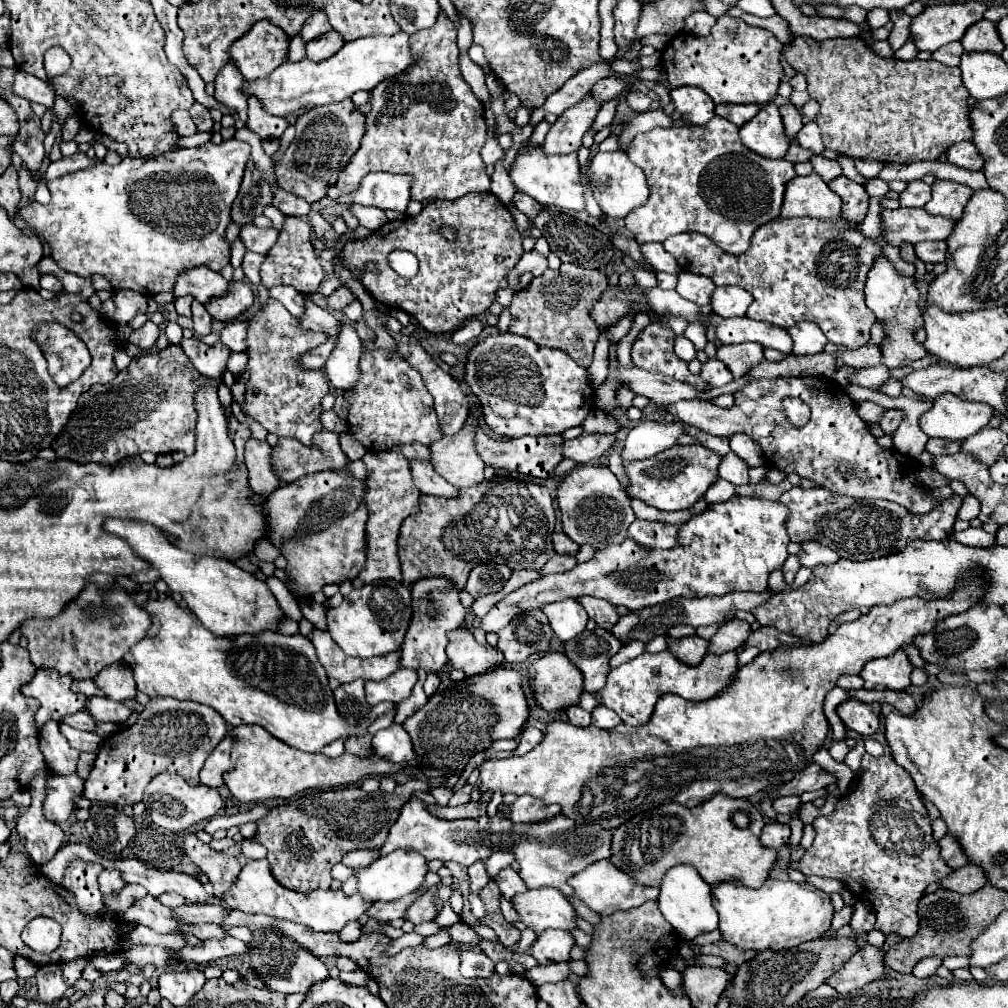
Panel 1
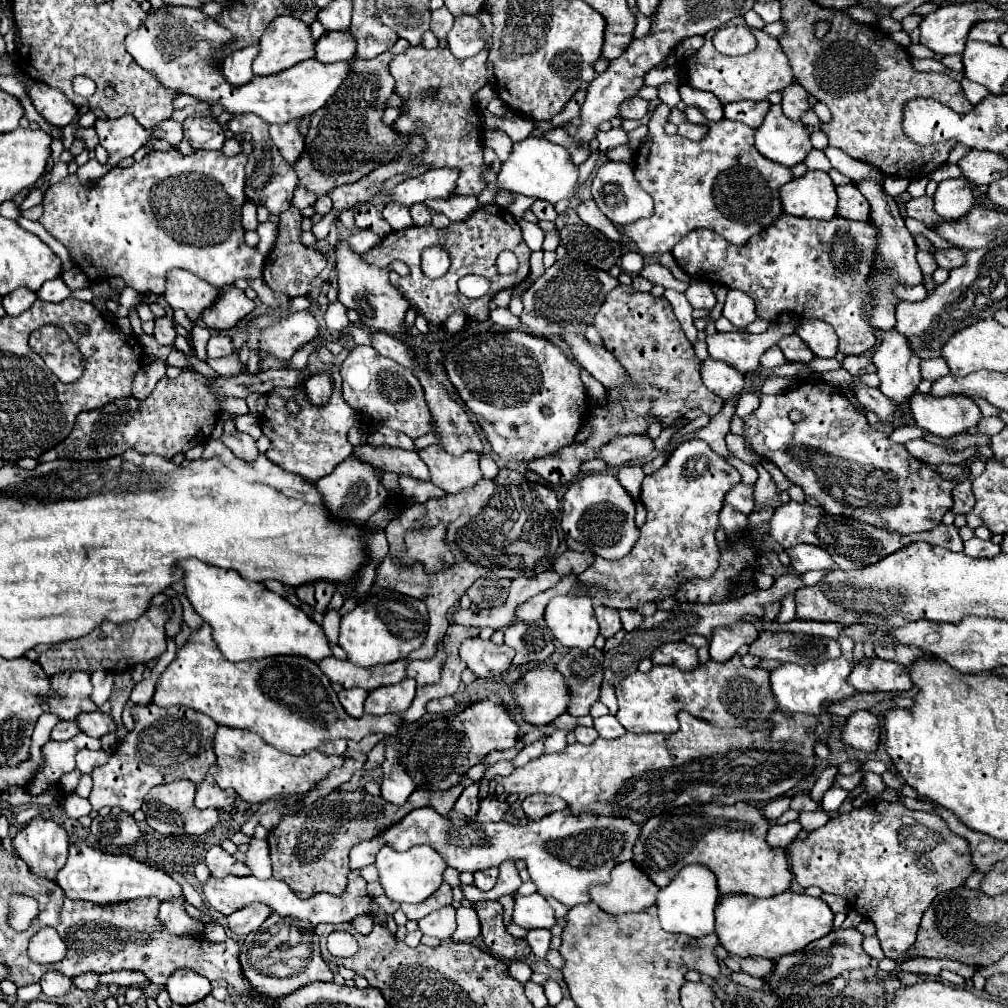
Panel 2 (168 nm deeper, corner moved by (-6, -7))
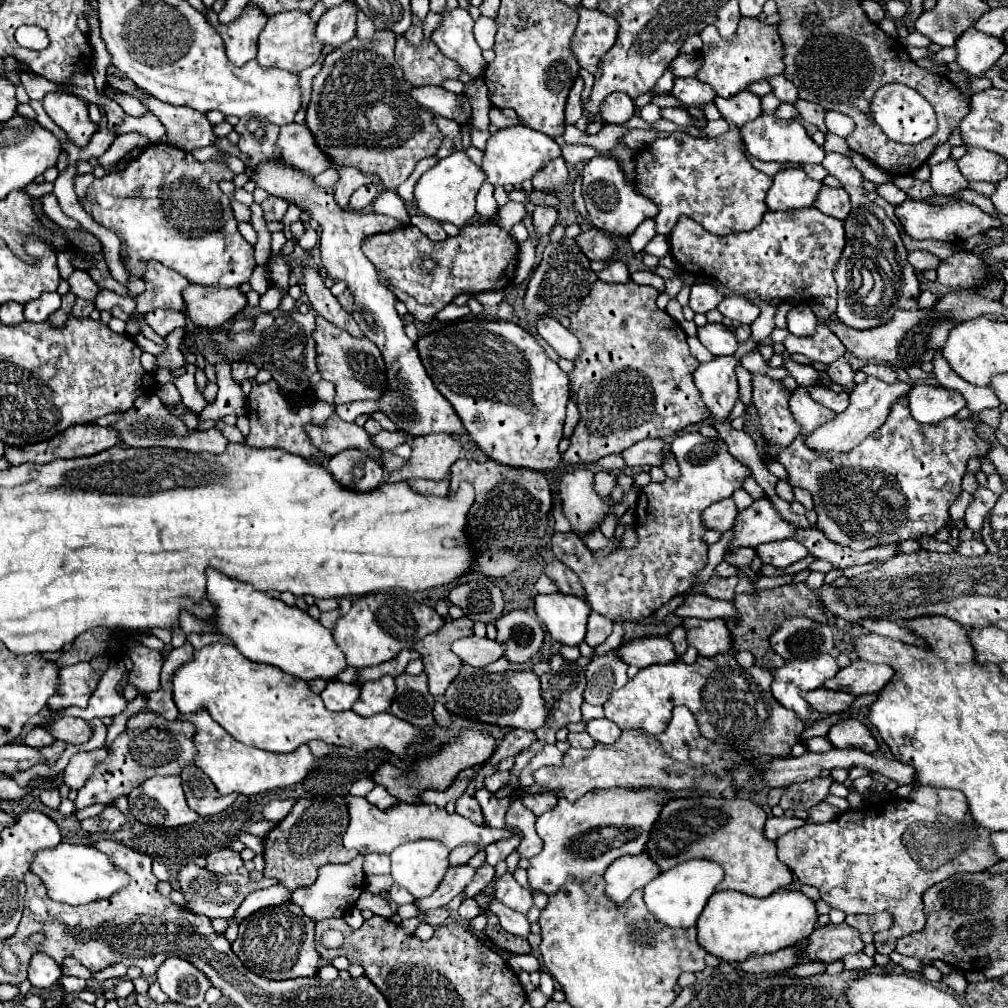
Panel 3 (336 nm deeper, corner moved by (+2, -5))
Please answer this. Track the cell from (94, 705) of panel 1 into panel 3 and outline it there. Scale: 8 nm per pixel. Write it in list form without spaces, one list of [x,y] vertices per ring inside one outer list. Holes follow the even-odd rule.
[[[69,716],[47,724],[47,730],[57,740],[65,740],[65,742],[71,742],[71,744],[83,744],[93,736],[89,722],[85,722],[81,718],[69,718]]]

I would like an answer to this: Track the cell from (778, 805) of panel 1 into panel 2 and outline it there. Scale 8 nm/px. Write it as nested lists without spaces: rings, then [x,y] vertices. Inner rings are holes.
[[[797,792],[791,800],[791,808],[797,810],[797,812],[803,812],[803,810],[821,810],[821,802],[813,800],[807,792]]]

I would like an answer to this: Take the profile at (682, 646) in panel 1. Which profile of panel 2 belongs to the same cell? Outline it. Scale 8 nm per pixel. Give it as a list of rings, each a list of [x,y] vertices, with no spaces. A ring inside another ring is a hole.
[[[685,642],[663,644],[651,652],[651,662],[653,664],[671,664],[681,670],[693,670],[699,664],[697,648]]]

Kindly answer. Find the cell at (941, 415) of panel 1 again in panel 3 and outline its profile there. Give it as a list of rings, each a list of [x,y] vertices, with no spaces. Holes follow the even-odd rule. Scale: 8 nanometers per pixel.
[[[915,384],[907,400],[911,416],[919,424],[937,424],[965,408],[965,398],[959,392],[927,384]]]

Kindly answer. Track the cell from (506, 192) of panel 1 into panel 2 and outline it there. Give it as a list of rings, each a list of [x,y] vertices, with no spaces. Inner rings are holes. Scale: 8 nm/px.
[[[483,132],[483,144],[493,148],[501,162],[505,162],[509,158],[509,152],[513,146],[511,138],[505,132]]]

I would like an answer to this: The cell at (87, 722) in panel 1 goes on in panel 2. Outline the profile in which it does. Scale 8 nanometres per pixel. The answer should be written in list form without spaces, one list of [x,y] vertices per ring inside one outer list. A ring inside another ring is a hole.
[[[59,722],[53,730],[51,730],[51,740],[55,742],[65,742],[65,740],[71,740],[75,734],[79,734],[79,728],[75,722]]]

